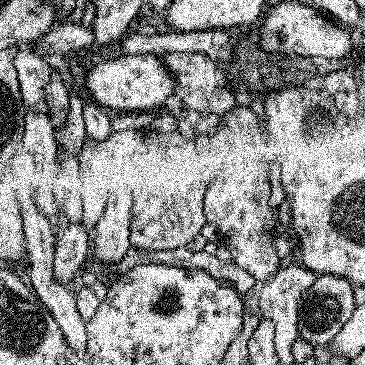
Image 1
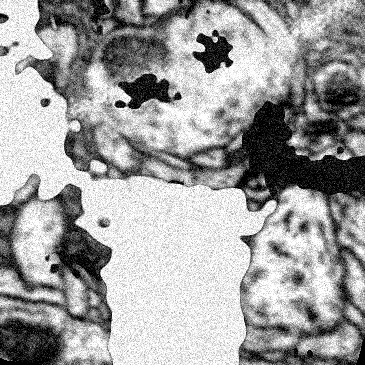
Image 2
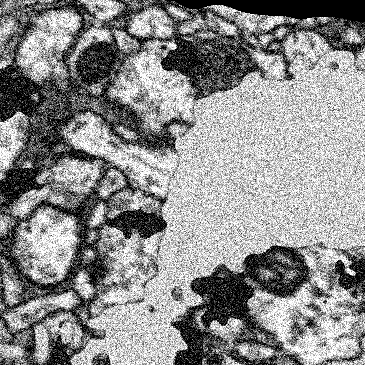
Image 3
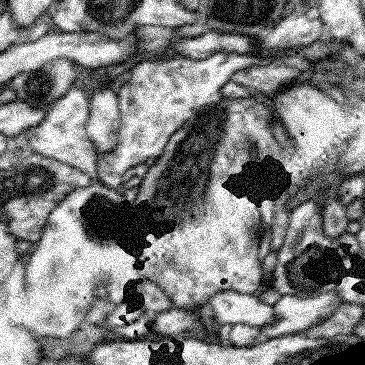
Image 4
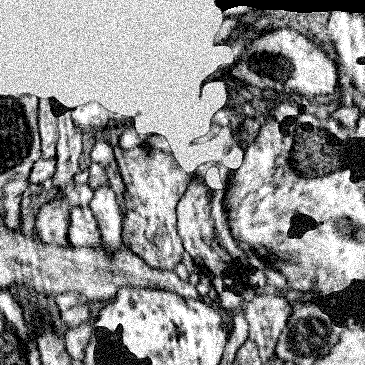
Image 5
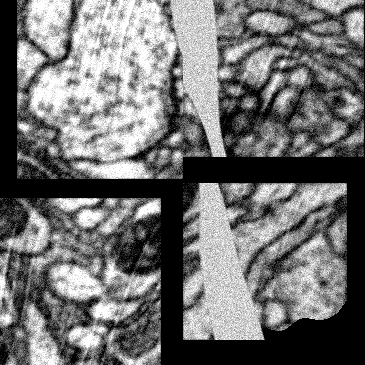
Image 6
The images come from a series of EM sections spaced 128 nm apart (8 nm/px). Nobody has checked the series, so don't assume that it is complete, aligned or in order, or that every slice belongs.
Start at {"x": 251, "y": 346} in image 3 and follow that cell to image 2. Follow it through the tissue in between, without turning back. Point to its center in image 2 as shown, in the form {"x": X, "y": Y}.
{"x": 259, "y": 340}

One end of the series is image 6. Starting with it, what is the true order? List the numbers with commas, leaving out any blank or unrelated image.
6, 2, 5, 1, 3, 4

